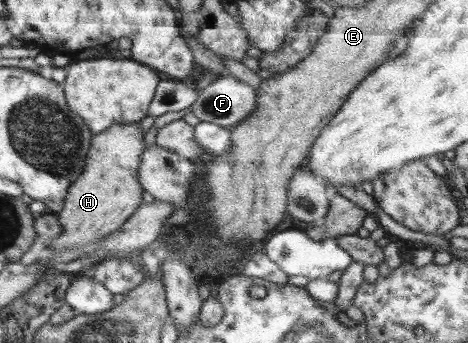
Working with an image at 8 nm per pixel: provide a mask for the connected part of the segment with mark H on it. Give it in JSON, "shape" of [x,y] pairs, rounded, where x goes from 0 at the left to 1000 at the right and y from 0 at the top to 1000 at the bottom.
{"shape":[[[246,362],[197,402],[179,499],[152,545],[137,606],[122,624],[132,673],[107,706],[107,723],[135,729],[203,711],[254,671],[276,624],[301,595],[306,545],[297,528],[299,472],[310,443],[297,362]]]}

